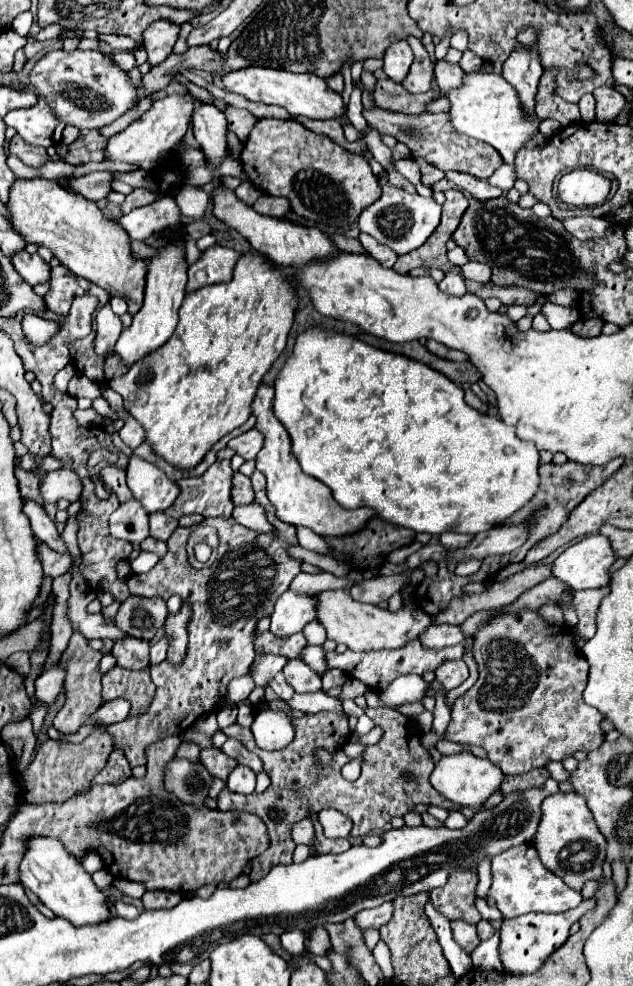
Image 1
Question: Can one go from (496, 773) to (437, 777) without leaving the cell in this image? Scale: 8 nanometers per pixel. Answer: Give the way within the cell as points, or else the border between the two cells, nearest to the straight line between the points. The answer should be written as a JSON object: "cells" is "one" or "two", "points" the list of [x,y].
{"cells":"one","points":[[491,777]]}

